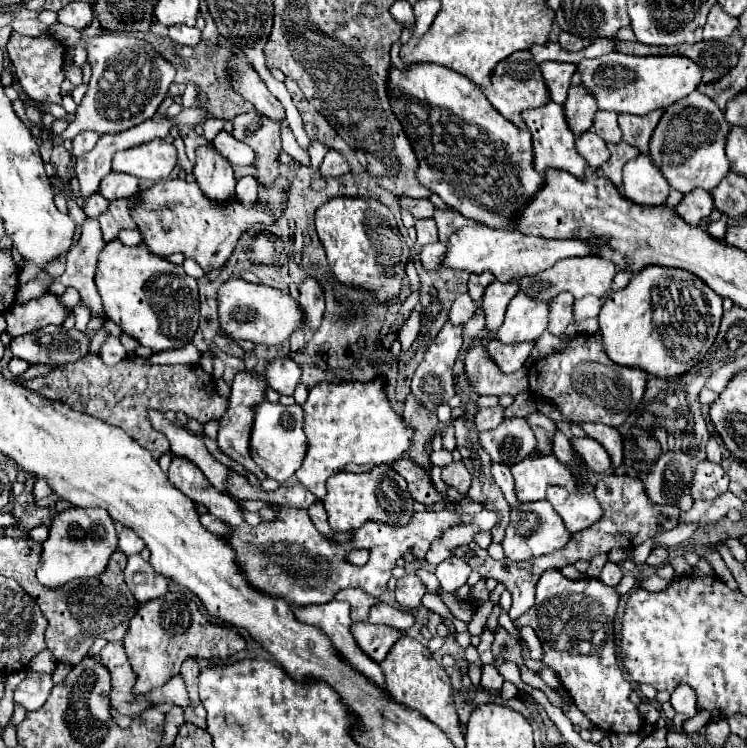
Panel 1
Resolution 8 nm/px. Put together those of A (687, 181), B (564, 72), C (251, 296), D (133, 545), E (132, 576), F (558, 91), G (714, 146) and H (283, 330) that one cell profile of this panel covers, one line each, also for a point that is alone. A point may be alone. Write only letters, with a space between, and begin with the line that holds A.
A G
B F
C H
D
E

